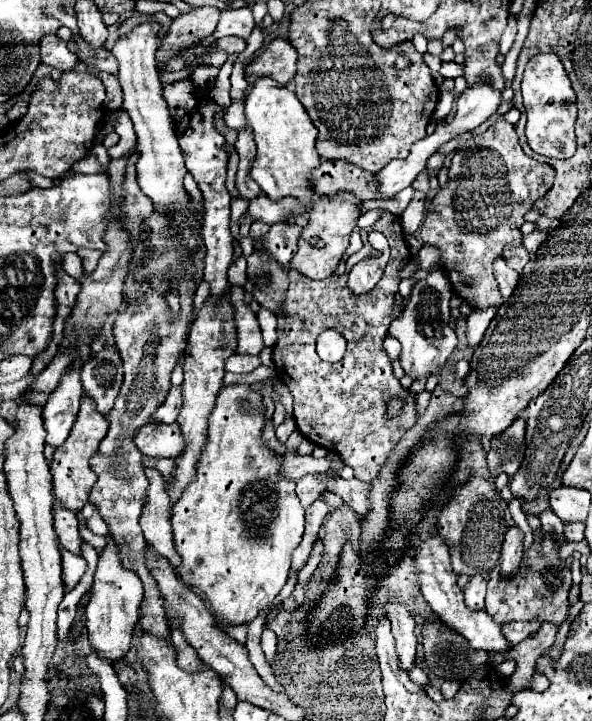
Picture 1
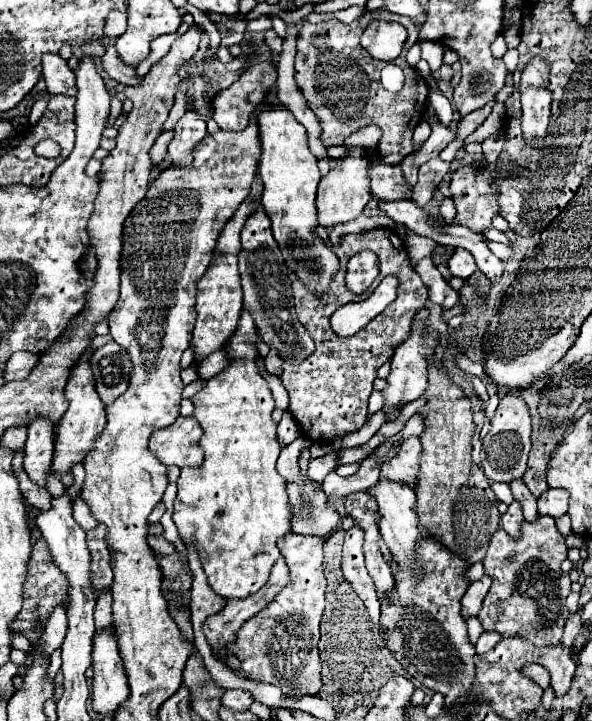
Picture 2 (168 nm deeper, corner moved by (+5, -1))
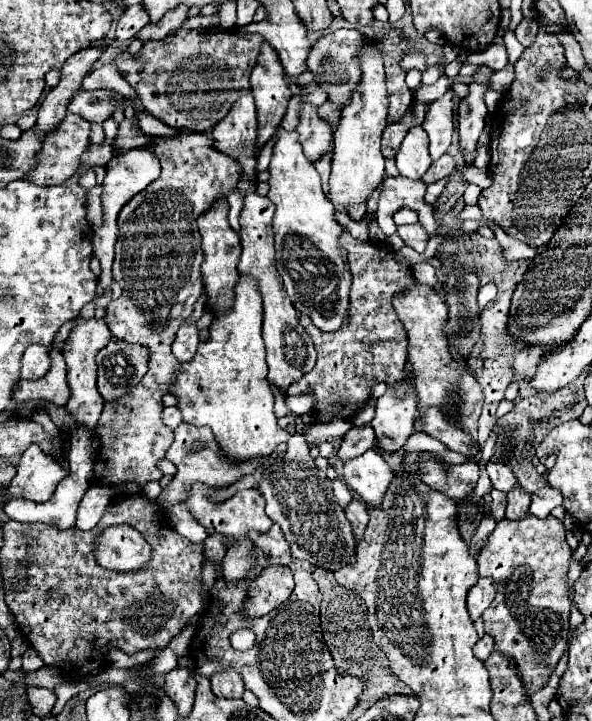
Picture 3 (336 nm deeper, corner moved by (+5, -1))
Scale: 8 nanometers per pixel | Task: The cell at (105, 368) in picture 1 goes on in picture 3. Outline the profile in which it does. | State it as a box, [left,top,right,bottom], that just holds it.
[97,341,149,401]

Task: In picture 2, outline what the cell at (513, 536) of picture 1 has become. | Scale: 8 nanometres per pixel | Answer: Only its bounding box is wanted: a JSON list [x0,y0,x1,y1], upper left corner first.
[501,501,523,539]

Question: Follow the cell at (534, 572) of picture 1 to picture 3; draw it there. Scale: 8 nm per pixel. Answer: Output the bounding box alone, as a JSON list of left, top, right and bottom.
[477,513,571,699]

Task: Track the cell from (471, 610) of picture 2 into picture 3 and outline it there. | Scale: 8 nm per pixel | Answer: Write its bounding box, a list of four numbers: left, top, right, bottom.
[467,579,495,621]

